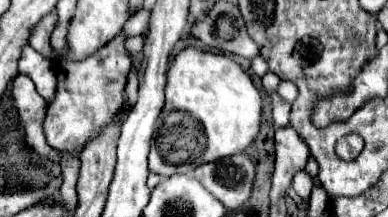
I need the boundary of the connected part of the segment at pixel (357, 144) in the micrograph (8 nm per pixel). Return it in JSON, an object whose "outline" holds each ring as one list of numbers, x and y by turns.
{"outline":[[350,134,341,138,336,144,336,154,342,160,350,161,362,151,364,141,357,134]]}

